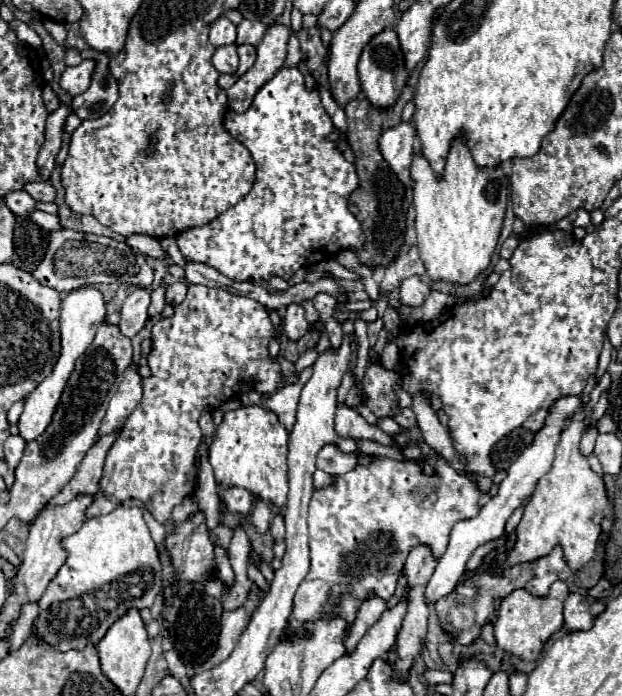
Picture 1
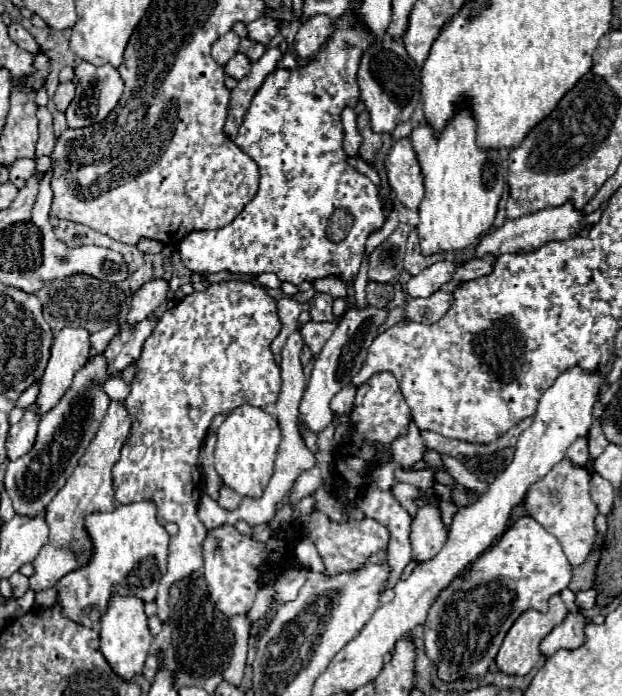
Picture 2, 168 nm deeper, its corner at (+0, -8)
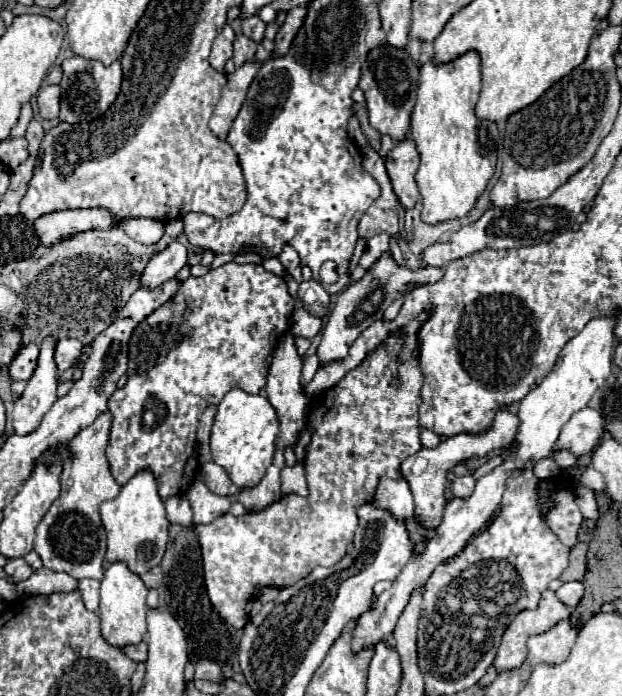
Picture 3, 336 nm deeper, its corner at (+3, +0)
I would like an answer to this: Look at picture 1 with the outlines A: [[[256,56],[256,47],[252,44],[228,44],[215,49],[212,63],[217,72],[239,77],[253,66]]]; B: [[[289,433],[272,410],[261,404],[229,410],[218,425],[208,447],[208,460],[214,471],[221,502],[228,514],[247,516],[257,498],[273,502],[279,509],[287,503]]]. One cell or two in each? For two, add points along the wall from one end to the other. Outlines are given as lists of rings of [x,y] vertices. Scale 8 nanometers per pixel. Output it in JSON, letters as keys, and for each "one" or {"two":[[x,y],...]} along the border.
{"A":{"two":[[237,45],[236,52],[239,61],[236,74]]},"B":{"two":[[220,490],[230,486],[244,487],[256,498]]}}

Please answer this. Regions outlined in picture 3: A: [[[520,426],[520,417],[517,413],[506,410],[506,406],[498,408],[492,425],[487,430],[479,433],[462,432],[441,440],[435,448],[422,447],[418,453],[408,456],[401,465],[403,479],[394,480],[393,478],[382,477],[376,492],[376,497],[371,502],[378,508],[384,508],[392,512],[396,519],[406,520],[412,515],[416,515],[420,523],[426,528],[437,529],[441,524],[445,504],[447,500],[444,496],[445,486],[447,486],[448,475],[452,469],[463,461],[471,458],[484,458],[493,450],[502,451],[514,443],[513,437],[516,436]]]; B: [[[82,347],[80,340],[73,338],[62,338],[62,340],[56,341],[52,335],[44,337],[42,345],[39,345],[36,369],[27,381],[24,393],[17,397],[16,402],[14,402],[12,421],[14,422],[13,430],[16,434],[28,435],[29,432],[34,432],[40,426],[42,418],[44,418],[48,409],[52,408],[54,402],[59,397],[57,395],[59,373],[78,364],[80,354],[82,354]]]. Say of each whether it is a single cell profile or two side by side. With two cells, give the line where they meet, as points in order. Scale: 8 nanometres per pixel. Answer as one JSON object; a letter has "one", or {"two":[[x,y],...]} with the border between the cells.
{"A":{"two":[[403,479],[409,486],[414,502],[413,509],[415,514]]},"B":{"two":[[57,341],[53,356],[58,373]]}}

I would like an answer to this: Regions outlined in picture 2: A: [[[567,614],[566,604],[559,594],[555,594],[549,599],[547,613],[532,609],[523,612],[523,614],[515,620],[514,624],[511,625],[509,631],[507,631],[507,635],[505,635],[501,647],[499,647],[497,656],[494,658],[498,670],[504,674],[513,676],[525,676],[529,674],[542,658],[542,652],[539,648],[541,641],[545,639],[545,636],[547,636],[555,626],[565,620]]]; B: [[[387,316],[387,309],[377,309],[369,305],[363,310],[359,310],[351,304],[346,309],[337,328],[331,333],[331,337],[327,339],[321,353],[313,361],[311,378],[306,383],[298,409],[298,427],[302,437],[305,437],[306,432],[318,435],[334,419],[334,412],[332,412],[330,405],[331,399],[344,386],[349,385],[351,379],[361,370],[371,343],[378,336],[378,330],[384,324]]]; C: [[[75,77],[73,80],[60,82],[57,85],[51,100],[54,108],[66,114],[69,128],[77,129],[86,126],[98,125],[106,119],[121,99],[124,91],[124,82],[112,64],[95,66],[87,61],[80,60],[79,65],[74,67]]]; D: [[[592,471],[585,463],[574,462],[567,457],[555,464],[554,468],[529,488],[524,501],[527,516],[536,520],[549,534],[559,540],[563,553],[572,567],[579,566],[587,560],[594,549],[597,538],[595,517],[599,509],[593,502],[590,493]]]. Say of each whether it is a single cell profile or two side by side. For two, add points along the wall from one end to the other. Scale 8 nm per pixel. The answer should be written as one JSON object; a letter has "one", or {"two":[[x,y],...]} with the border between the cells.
{"A":"one","B":"one","C":{"two":[[73,80],[75,95],[64,112]]},"D":"one"}

